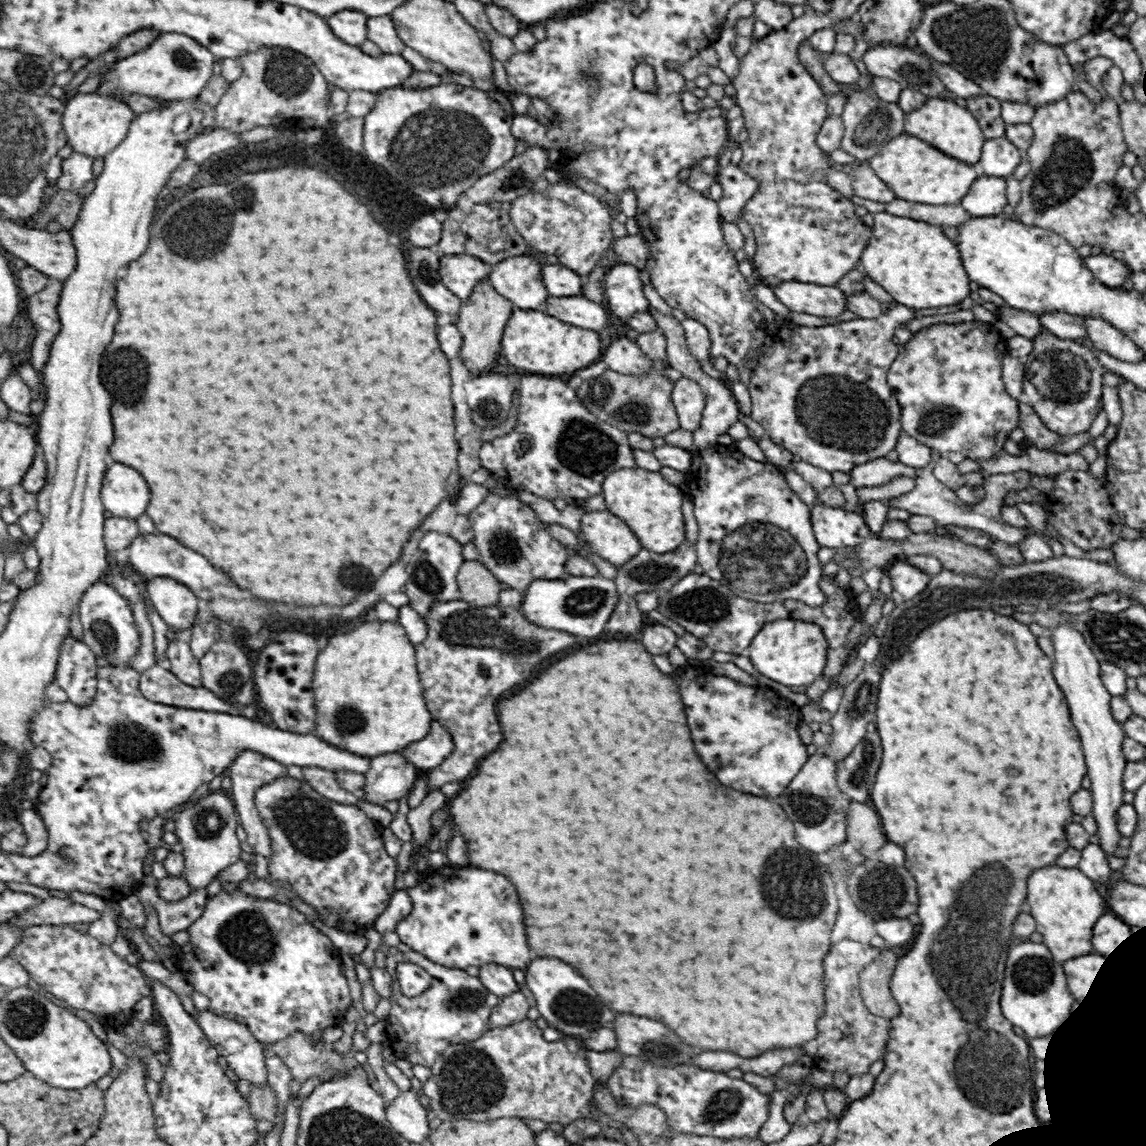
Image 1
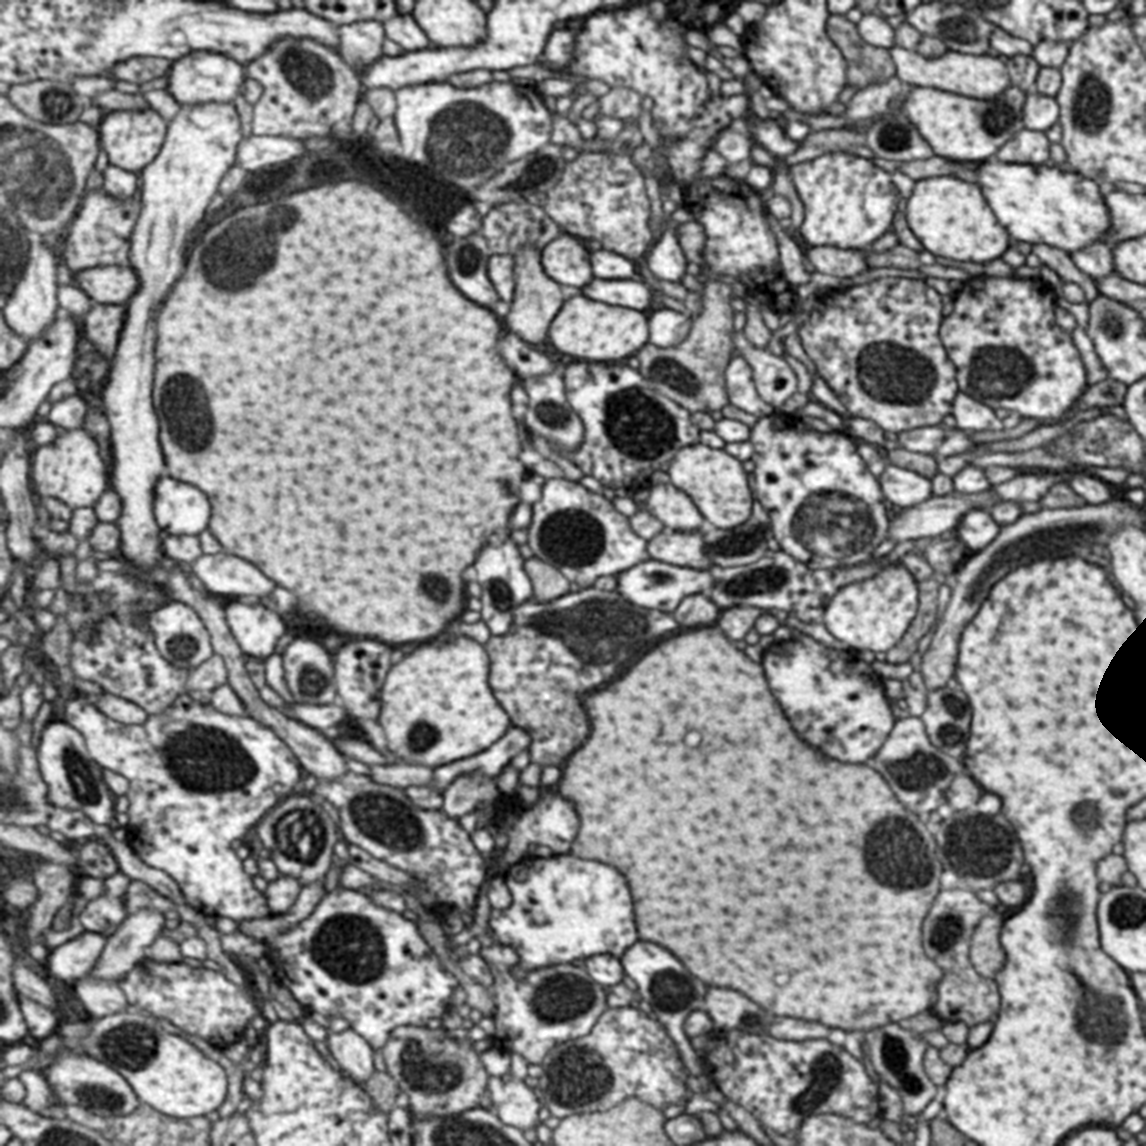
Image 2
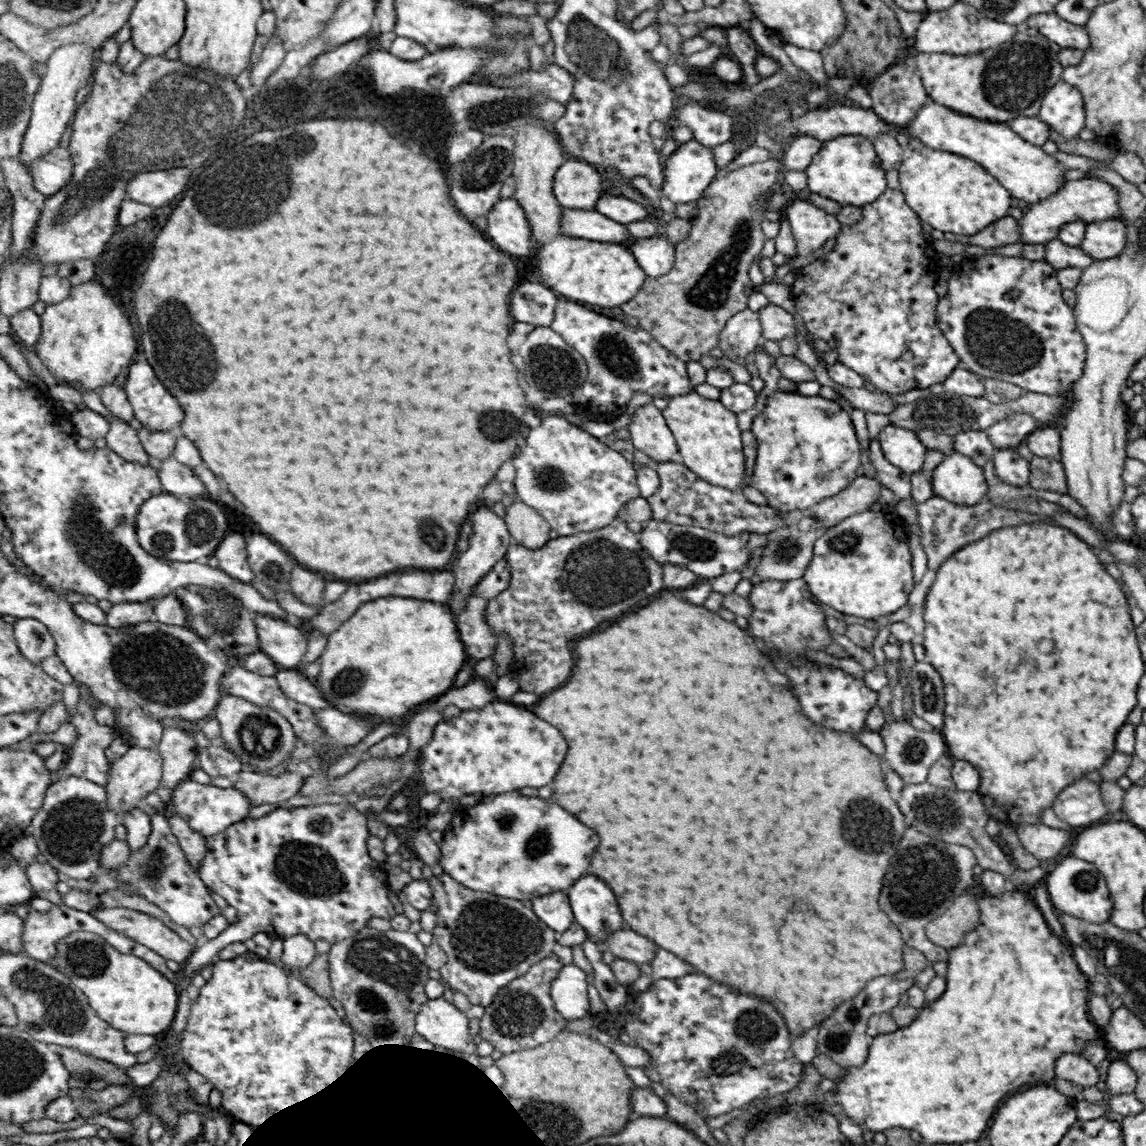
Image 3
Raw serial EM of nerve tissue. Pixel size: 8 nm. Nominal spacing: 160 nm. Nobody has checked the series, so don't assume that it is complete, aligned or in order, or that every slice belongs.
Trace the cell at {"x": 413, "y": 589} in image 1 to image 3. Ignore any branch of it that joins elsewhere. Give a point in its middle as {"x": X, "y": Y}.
{"x": 491, "y": 541}

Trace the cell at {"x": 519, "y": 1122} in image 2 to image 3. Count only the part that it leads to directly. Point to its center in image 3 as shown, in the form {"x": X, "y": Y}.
{"x": 444, "y": 1026}

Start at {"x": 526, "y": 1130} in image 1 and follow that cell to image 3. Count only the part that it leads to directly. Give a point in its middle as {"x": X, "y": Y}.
{"x": 563, "y": 1095}

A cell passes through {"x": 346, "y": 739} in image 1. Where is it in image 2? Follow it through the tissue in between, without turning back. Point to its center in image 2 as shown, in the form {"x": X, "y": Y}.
{"x": 438, "y": 707}

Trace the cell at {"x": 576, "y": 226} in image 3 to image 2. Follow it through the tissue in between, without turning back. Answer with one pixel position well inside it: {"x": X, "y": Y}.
{"x": 631, "y": 294}

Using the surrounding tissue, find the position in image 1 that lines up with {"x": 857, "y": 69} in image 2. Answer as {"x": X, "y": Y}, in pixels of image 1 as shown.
{"x": 827, "y": 103}

